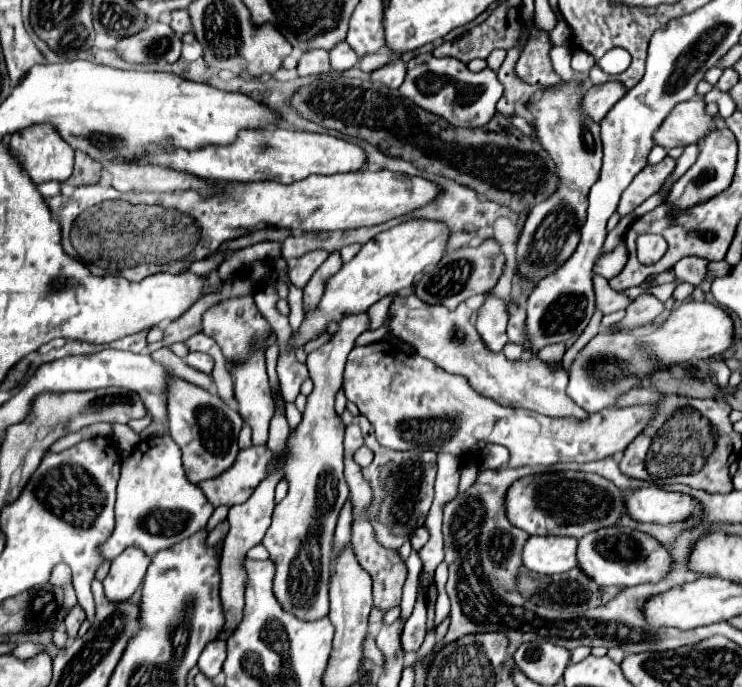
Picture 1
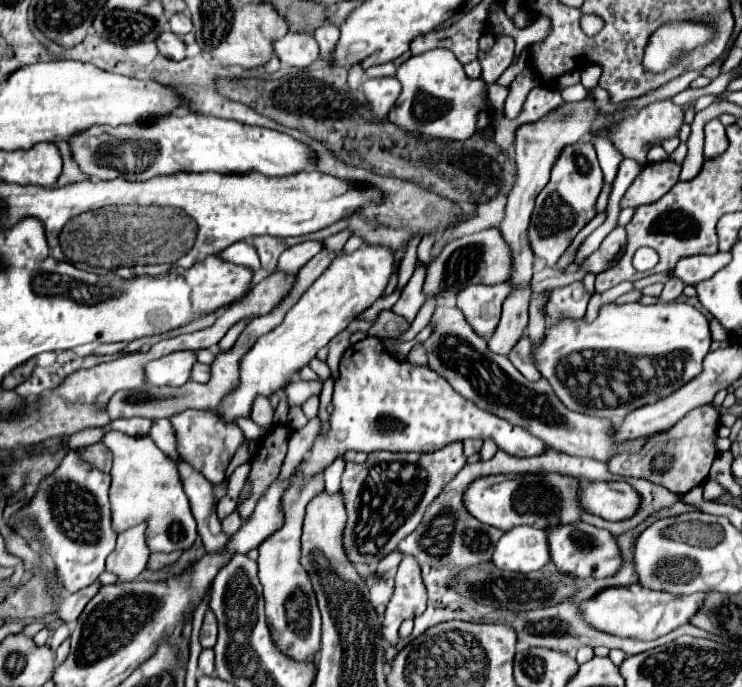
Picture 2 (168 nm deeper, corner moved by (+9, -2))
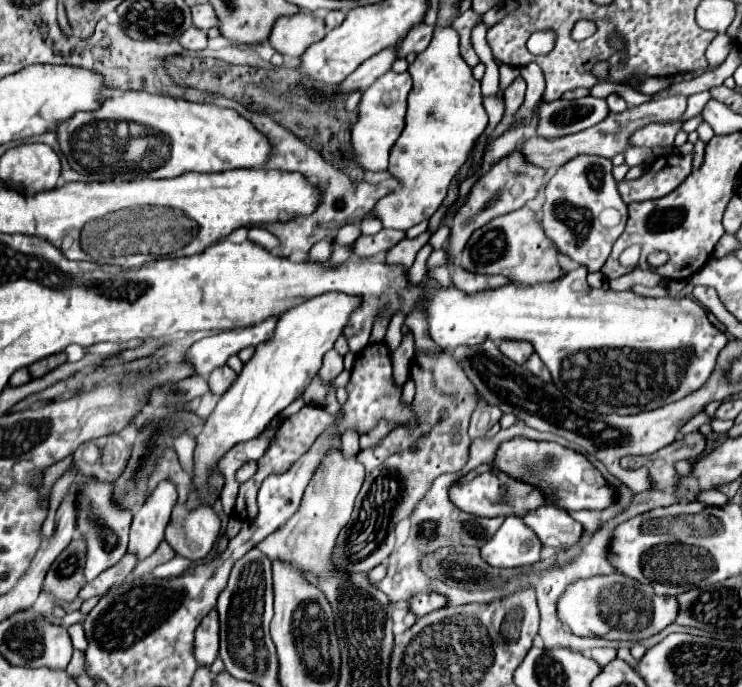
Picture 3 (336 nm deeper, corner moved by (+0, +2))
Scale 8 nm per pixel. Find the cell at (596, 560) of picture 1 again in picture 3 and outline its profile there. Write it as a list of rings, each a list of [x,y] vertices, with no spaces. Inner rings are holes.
[[[542,506],[526,514],[524,522],[536,532],[544,546],[568,550],[586,538],[584,526],[558,506]]]

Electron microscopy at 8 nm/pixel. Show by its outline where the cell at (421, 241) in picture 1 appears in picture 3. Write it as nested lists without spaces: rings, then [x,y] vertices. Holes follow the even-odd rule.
[[[324,292],[308,298],[300,306],[294,306],[280,316],[274,336],[256,346],[254,356],[244,364],[238,378],[222,394],[196,438],[196,472],[192,478],[196,492],[190,494],[188,506],[196,506],[200,502],[212,506],[218,500],[218,494],[208,494],[206,490],[206,476],[210,470],[216,470],[218,458],[224,456],[234,444],[256,438],[278,412],[282,412],[290,402],[304,394],[310,380],[318,374],[322,366],[322,356],[332,350],[352,312],[356,312],[360,306],[360,296],[350,296],[344,292]]]

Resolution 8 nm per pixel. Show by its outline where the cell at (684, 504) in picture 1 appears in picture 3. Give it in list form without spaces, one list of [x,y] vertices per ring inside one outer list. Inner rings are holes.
[[[514,438],[512,442],[500,446],[492,466],[512,478],[542,488],[544,494],[564,510],[604,510],[616,498],[614,484],[610,484],[596,466],[592,466],[580,452],[554,442],[532,442],[526,438]]]

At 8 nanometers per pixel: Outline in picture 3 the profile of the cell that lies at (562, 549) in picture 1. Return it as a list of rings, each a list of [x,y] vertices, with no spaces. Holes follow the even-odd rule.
[[[508,516],[494,538],[480,548],[482,558],[498,568],[532,566],[540,562],[540,550],[542,544],[534,530],[516,516]]]

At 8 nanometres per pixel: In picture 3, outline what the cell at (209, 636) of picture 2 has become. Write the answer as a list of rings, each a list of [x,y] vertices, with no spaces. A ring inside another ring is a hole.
[[[212,610],[196,630],[194,640],[194,654],[196,660],[204,666],[210,666],[218,656],[218,614]]]

